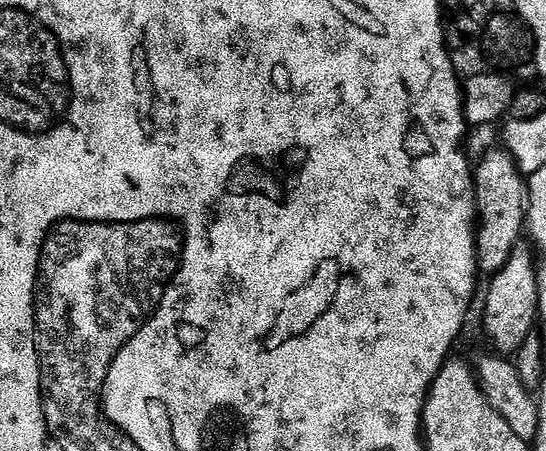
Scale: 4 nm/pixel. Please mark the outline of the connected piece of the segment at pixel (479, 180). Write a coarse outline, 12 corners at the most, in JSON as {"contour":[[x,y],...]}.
{"contour":[[504,149],[473,169],[477,266],[491,277],[527,227],[528,184]]}

